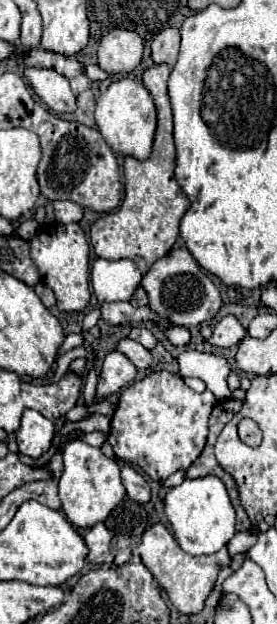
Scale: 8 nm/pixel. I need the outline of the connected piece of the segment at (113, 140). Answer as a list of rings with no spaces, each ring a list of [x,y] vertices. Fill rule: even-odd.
[[[118,79],[114,81],[106,93],[102,93],[96,101],[96,125],[106,143],[112,147],[114,153],[130,155],[140,161],[150,157],[154,131],[156,131],[156,109],[148,89],[132,79]]]

